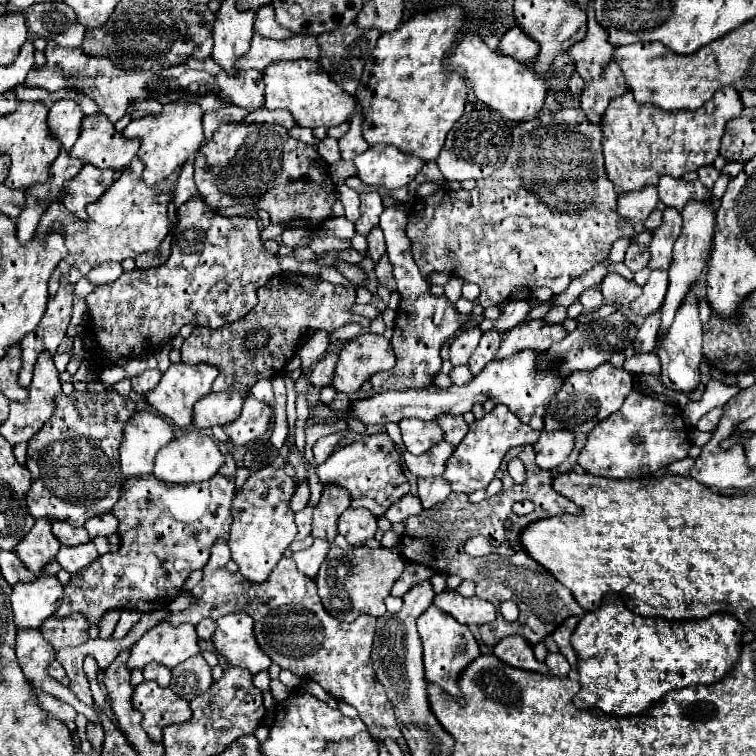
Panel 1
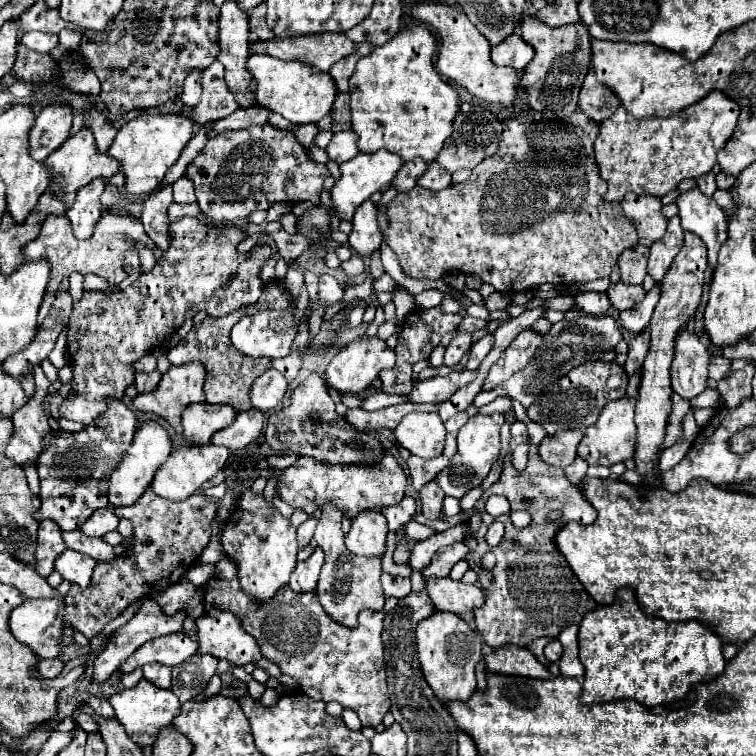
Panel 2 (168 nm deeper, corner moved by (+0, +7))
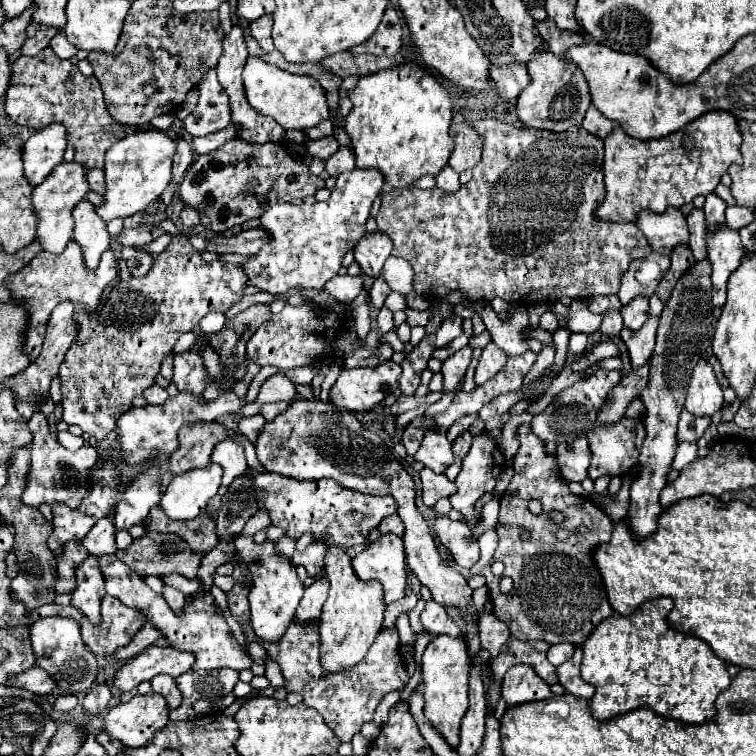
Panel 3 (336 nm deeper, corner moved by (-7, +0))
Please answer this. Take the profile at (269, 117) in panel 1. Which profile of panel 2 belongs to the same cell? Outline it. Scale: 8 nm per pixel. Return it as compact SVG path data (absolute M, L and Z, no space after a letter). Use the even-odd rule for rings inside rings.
M260 105L234 111L230 117L226 117L226 119L222 119L222 121L216 121L216 123L212 125L210 137L214 137L216 133L220 133L220 131L224 131L224 129L244 129L244 127L250 127L250 125L260 125L260 123L268 121L268 115L270 115L270 111L266 111L266 109L260 107Z

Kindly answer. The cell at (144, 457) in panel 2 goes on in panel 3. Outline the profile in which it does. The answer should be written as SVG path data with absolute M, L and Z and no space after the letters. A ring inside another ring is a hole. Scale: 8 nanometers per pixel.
M149 466L139 474L139 478L127 486L123 498L115 506L115 528L129 530L135 524L141 524L153 506L159 504L161 488L159 488L159 474L157 466Z

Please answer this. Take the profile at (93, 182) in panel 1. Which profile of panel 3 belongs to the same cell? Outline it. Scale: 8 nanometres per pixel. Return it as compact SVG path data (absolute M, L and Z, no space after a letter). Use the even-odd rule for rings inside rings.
M87 200L77 202L73 208L73 240L83 250L83 262L87 270L95 270L99 264L99 256L111 248L111 236L107 232L105 222L95 214L95 206Z

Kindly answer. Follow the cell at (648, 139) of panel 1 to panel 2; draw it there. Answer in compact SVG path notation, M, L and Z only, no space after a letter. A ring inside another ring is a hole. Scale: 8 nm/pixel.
M712 91L712 95L706 95L700 103L694 103L668 119L638 121L620 105L612 117L600 123L600 135L594 143L600 177L608 181L606 199L622 201L628 191L662 197L674 191L682 179L696 179L698 175L708 173L716 163L716 153L734 133L738 115L738 103L718 91Z

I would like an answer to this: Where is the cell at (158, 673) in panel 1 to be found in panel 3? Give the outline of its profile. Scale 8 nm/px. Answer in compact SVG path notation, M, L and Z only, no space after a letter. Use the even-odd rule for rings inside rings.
M155 676L151 680L151 686L153 686L153 692L161 694L167 700L167 708L169 710L175 710L181 704L181 694L179 694L179 688L177 688L177 684L175 684L173 678Z

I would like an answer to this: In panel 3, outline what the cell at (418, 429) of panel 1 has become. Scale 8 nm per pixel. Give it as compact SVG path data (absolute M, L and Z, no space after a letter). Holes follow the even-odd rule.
M427 430L425 438L421 442L421 448L415 454L415 460L431 468L435 474L443 474L447 466L453 462L451 442L447 440L445 432L439 430Z

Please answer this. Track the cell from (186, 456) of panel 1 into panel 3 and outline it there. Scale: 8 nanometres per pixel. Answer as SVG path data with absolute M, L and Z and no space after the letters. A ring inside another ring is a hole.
M209 464L207 468L189 470L187 474L175 476L167 486L159 506L171 520L197 518L207 502L217 494L221 486L221 474L221 466Z

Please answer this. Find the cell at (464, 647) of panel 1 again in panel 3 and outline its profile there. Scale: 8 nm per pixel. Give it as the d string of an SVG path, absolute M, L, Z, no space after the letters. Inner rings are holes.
M437 636L431 640L423 654L423 682L425 682L425 718L441 734L441 738L455 750L459 746L459 726L467 712L467 688L469 688L469 654L463 638Z

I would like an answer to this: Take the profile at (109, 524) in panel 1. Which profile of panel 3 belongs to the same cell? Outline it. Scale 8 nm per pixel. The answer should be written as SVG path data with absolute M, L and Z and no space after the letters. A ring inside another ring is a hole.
M101 518L99 522L95 522L95 526L89 530L87 538L81 540L81 544L93 556L115 554L117 546L115 546L115 526L113 526L113 522L109 518Z

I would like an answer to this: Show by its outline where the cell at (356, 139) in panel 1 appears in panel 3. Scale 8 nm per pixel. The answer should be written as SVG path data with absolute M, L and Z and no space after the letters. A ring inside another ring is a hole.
M339 148L339 150L327 160L325 170L327 170L331 176L339 176L339 174L343 174L343 172L355 170L355 158L353 158L351 148Z

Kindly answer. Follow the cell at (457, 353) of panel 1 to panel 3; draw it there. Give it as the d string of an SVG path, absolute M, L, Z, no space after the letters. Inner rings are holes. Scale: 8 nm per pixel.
M465 346L461 348L459 352L455 352L453 356L449 356L445 362L443 362L443 392L455 392L471 364L471 346Z

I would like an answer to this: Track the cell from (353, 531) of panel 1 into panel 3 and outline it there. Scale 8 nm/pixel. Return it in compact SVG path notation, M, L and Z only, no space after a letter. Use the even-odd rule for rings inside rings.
M393 534L381 536L353 558L353 570L359 580L377 580L383 586L385 606L397 602L407 590L403 540Z

